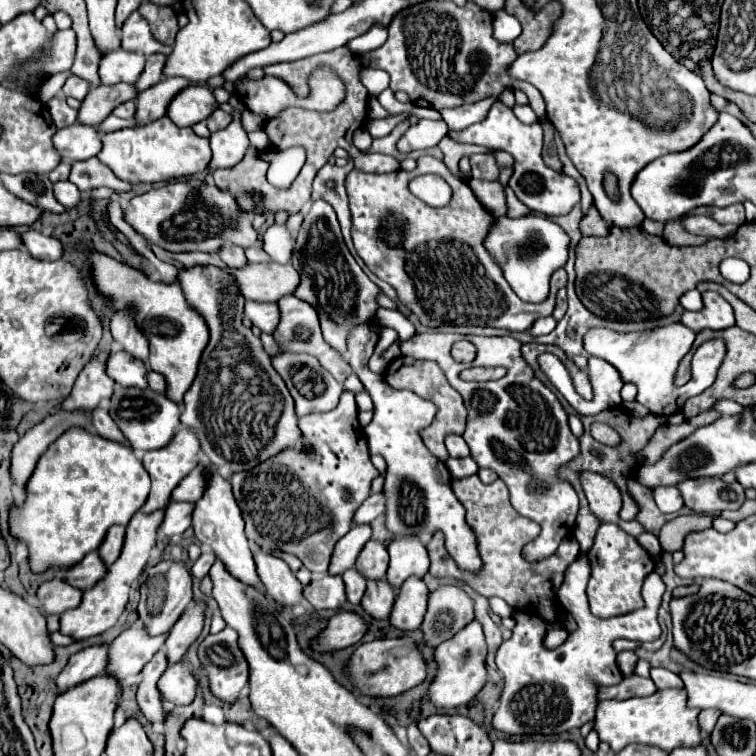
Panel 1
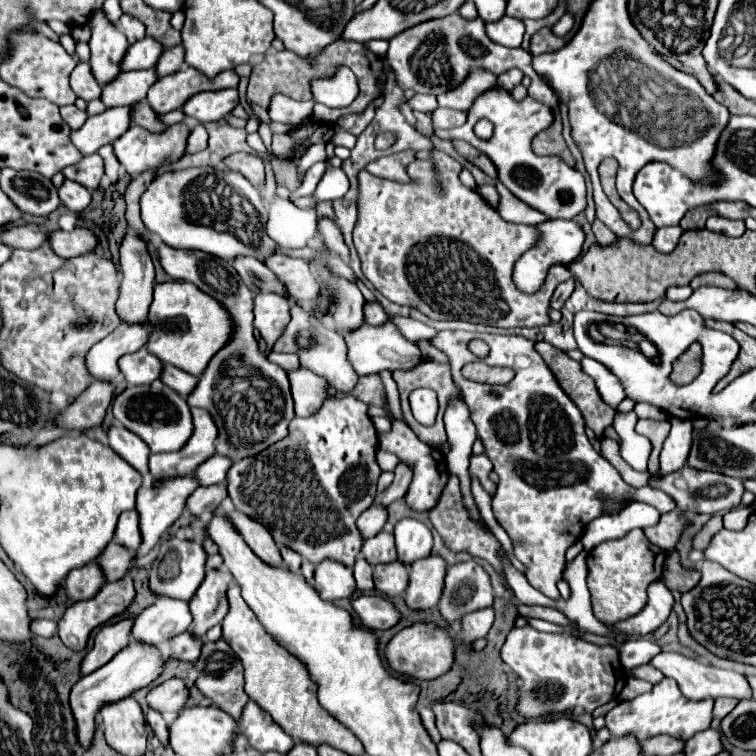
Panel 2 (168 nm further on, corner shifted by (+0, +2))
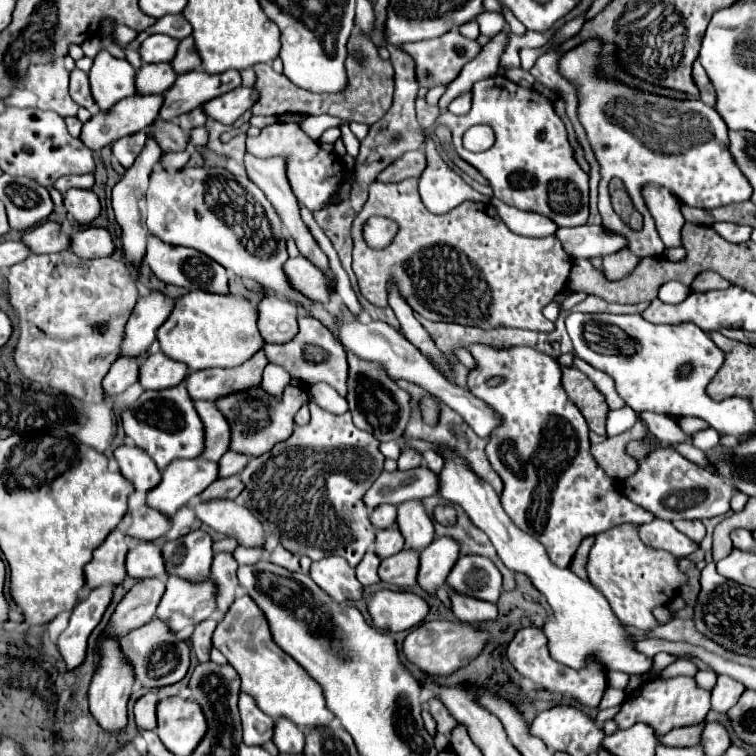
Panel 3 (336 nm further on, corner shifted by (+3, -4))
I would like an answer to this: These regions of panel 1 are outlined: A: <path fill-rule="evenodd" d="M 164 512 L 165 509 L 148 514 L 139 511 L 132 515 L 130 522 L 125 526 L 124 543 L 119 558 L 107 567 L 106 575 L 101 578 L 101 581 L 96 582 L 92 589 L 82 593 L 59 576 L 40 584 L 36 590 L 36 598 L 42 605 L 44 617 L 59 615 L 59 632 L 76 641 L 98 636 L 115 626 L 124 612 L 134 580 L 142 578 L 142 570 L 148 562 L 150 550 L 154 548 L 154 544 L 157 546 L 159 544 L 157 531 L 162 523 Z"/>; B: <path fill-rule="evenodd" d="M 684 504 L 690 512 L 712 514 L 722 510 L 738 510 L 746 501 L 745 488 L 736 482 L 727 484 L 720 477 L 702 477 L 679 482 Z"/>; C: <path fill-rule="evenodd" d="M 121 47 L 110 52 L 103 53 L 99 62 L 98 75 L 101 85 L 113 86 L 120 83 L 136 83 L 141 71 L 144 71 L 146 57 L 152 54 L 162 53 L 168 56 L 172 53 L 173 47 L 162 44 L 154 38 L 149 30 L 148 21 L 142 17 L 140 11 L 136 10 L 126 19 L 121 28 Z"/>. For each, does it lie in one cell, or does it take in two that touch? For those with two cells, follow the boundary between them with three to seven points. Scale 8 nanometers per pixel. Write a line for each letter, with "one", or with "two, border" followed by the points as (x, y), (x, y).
A: two, border (83, 593), (77, 605), (65, 609), (58, 614)
B: one
C: two, border (120, 48), (128, 51), (142, 52), (146, 56)

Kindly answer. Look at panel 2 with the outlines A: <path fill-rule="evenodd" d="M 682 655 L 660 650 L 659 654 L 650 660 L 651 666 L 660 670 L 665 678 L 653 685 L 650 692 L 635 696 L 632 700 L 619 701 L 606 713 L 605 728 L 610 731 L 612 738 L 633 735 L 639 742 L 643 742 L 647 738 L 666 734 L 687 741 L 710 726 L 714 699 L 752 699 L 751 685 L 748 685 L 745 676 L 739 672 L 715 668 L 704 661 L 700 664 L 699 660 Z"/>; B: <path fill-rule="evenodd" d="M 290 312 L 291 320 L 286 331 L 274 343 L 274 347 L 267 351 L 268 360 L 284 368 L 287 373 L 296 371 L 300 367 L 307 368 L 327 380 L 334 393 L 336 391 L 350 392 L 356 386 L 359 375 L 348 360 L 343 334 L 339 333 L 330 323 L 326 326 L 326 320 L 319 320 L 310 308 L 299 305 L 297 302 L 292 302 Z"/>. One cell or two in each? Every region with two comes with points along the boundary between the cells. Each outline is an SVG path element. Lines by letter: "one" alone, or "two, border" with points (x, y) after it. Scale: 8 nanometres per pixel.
A: two, border (665, 677), (671, 677), (677, 683), (679, 691), (689, 699), (713, 699)
B: two, border (270, 350), (293, 352), (301, 366)

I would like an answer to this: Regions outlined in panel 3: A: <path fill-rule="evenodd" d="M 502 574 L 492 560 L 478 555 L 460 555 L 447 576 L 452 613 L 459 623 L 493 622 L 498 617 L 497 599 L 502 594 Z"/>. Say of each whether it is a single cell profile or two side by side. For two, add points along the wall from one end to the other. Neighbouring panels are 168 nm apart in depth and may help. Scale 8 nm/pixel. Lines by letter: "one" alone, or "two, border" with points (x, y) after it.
A: two, border (449, 589), (477, 600), (495, 603)

